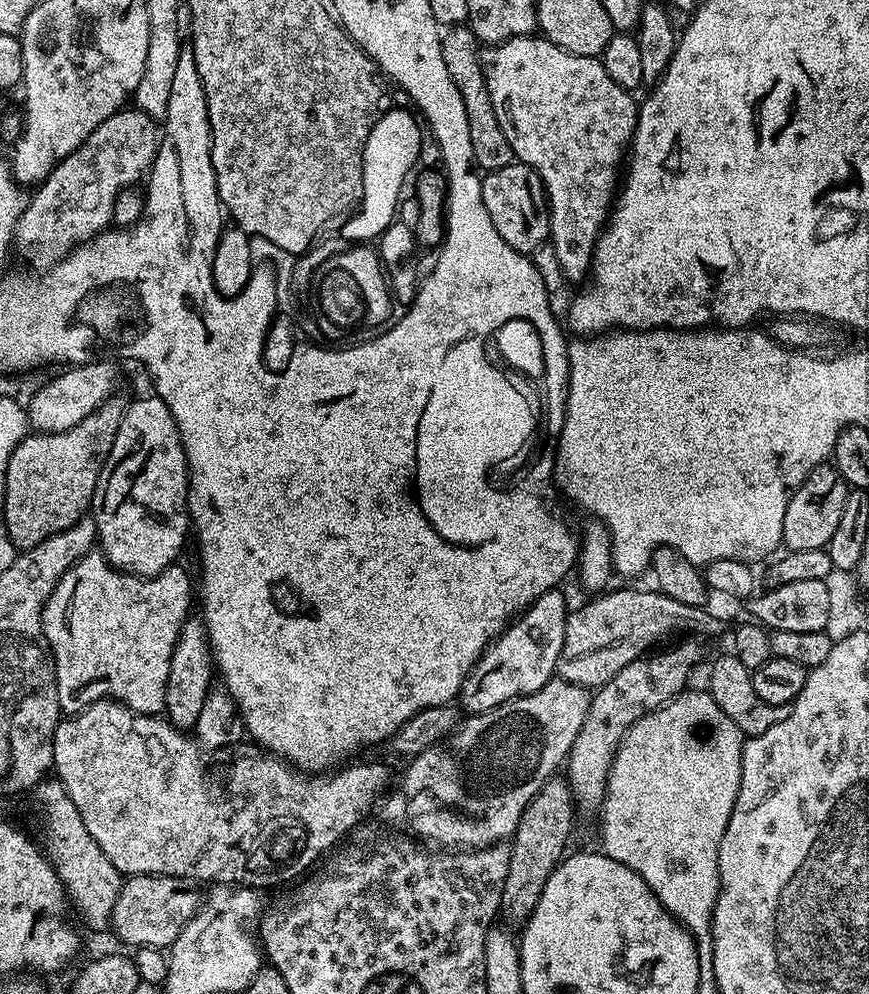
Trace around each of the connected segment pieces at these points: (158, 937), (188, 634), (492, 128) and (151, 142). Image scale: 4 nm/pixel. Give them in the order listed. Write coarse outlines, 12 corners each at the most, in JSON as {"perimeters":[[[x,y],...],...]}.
{"perimeters":[[[129,876],[111,931],[167,949],[201,906],[197,881]],[[199,615],[184,621],[166,678],[169,724],[195,729],[213,691]],[[467,26],[443,33],[442,62],[462,102],[477,169],[513,163]],[[106,118],[31,193],[15,251],[47,270],[112,224],[157,121]]]}

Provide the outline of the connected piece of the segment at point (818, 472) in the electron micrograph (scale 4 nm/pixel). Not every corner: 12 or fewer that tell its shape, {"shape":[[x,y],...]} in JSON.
{"shape":[[835,464],[810,470],[786,506],[783,547],[827,548],[846,506]]}

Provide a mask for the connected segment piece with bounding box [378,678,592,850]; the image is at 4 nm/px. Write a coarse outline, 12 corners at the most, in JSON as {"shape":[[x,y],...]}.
{"shape":[[554,678],[407,761],[378,812],[475,850],[567,761],[589,689]]}

